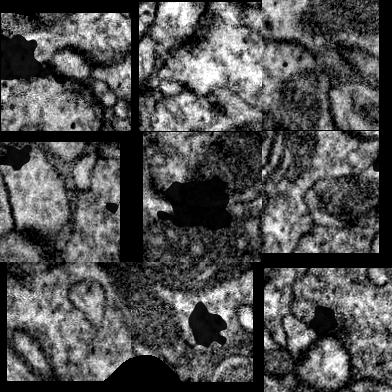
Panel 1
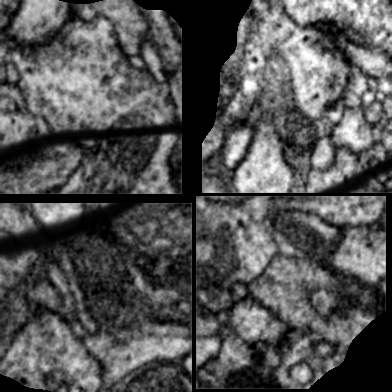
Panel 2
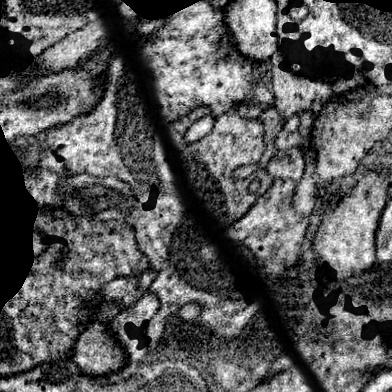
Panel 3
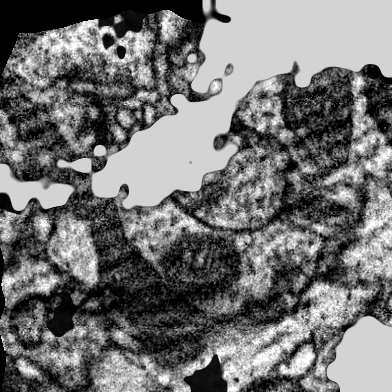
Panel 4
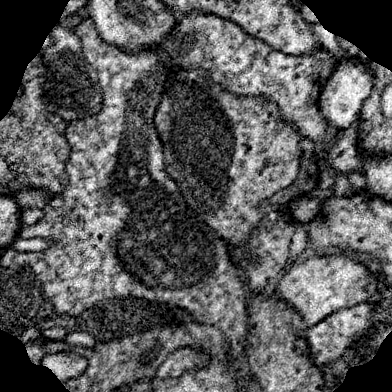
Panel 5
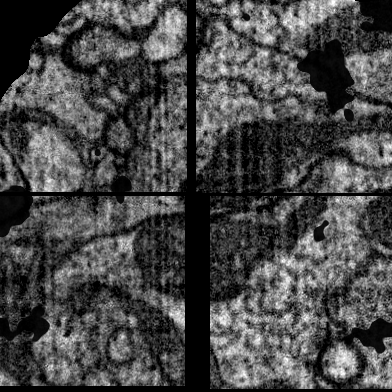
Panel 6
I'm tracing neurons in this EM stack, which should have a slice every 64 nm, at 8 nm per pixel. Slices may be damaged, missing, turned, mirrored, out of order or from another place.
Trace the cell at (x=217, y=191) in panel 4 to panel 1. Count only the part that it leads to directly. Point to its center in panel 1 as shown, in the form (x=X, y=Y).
(x=214, y=161)

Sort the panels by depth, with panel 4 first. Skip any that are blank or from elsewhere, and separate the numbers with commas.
4, 2, 3, 1, 5, 6

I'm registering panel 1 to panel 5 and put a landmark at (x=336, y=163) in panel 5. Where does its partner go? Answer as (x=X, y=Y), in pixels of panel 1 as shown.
(x=124, y=84)

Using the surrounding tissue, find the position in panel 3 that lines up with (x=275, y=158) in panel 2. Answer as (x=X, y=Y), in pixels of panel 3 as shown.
(x=341, y=228)

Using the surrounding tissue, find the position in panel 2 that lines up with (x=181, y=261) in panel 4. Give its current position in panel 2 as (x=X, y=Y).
(x=138, y=216)

